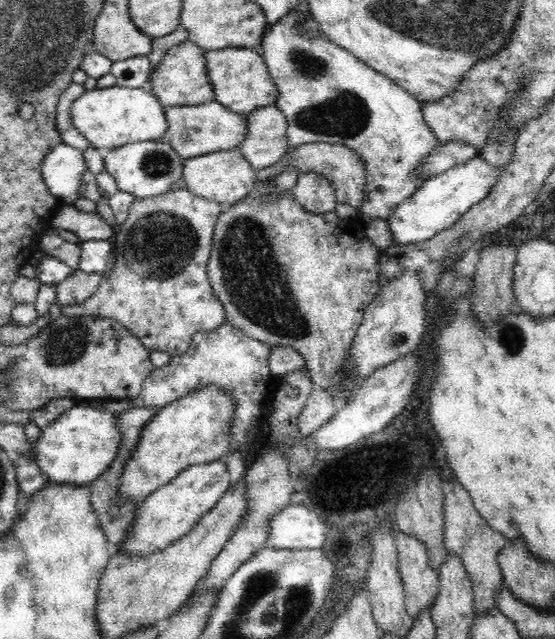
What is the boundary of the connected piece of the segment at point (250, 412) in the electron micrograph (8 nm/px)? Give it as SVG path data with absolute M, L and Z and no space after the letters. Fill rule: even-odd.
M224 323L211 331L194 333L188 350L181 356L170 356L166 366L156 367L146 378L142 390L132 403L136 407L163 407L180 398L192 395L202 388L218 387L236 399L232 415L232 439L227 450L230 456L236 448L246 446L248 432L255 423L263 423L270 402L279 388L278 378L270 373L270 352L272 346L265 341L256 340L244 331Z

